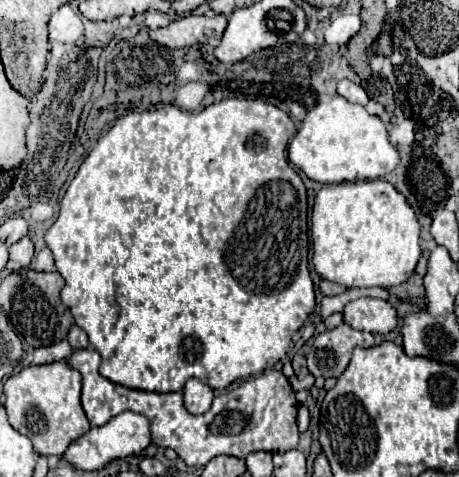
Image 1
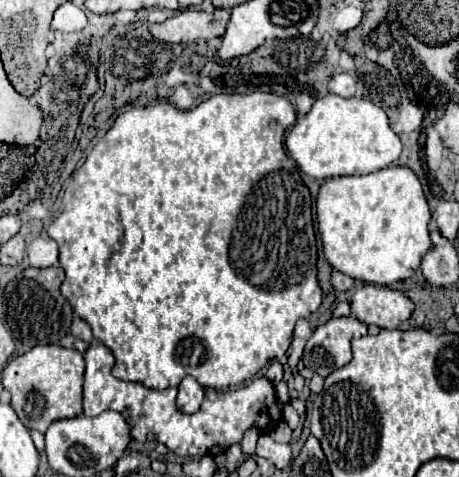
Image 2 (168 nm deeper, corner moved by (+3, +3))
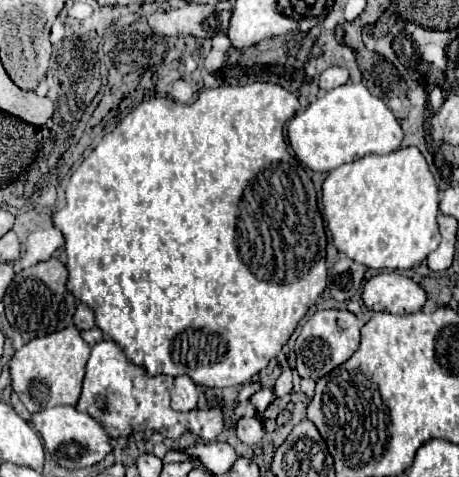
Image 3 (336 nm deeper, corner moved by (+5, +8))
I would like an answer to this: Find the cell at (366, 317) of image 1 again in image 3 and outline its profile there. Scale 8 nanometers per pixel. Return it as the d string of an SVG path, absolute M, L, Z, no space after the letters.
M379 272L365 282L363 302L373 312L413 314L425 306L427 296L425 290L405 274Z

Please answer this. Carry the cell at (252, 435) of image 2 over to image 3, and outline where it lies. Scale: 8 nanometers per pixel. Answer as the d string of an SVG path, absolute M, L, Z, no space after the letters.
M259 390L259 392L255 392L253 396L251 396L251 402L257 406L257 410L259 410L259 414L271 404L275 400L275 396L273 396L273 390Z

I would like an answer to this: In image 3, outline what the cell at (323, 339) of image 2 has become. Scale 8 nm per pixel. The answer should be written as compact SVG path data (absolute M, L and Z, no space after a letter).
M317 310L301 328L301 334L295 342L295 354L297 354L297 372L301 378L319 380L325 374L329 374L335 366L341 366L347 362L355 350L359 348L359 330L363 322L349 310Z

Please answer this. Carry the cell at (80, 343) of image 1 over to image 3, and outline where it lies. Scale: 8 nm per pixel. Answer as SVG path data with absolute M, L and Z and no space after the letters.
M79 304L73 320L75 320L75 326L77 326L79 330L91 330L91 328L95 326L95 312L93 312L89 306Z

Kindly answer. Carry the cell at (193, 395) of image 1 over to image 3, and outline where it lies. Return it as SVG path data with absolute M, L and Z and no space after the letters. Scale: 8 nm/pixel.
M177 376L171 390L171 408L179 412L189 412L197 406L197 386L189 376Z

